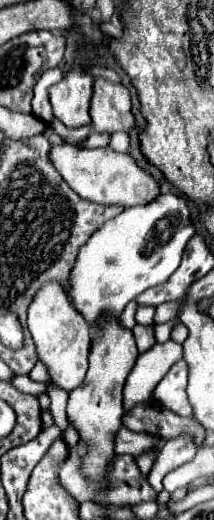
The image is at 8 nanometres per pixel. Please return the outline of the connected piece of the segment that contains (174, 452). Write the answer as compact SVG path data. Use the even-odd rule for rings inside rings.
M181 434L175 440L167 440L155 460L155 466L149 472L153 488L157 492L161 492L163 490L161 480L165 478L169 468L177 468L177 466L189 462L195 454L197 454L197 446L195 446L195 440L191 434Z

